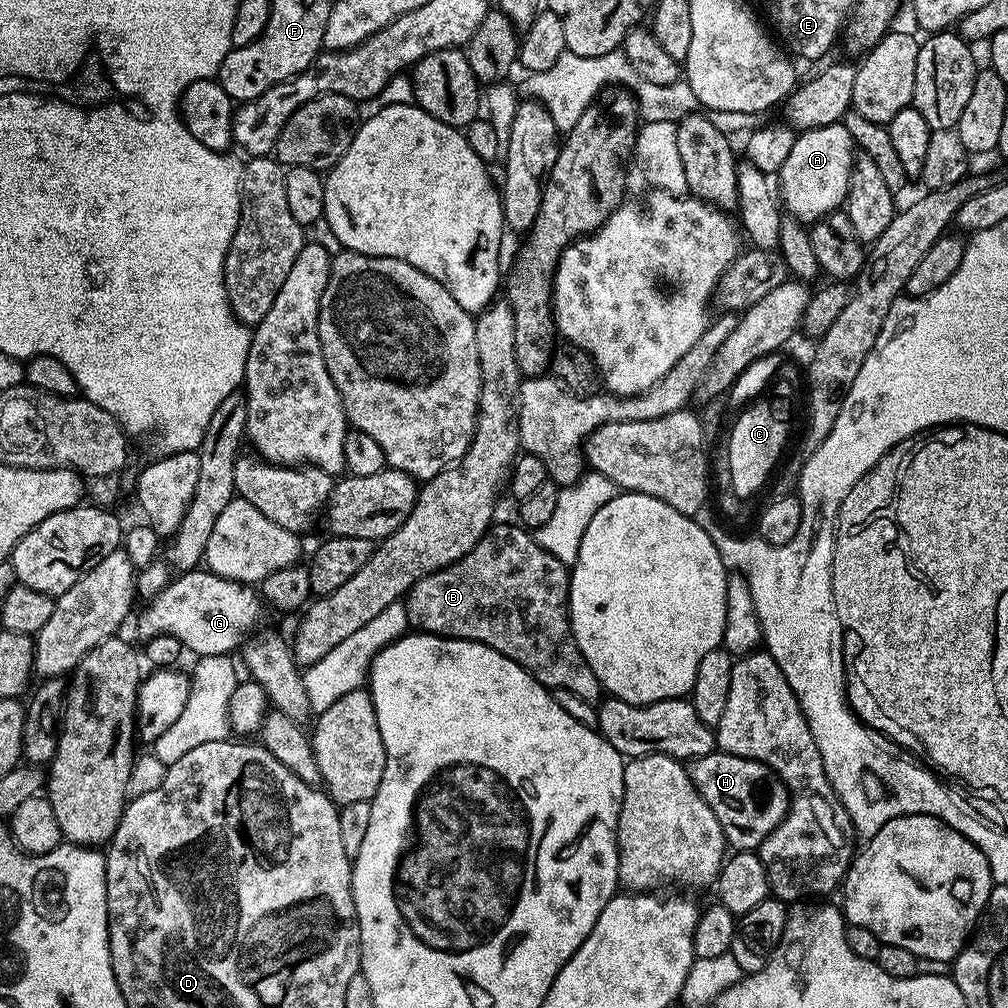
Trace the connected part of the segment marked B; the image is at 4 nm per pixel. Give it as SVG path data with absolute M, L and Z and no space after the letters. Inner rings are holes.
M500 522L493 523L492 527L485 532L484 537L481 538L461 560L456 560L450 566L440 568L436 572L430 573L428 576L422 577L422 579L409 590L406 599L403 601L404 608L408 611L408 623L413 629L422 632L430 632L434 636L449 636L451 640L473 640L474 642L482 642L486 646L498 650L498 654L506 654L506 658L518 662L538 683L544 685L545 688L549 690L555 690L557 688L570 690L570 694L578 694L578 698L582 698L583 700L591 700L593 702L599 701L602 696L600 683L594 674L594 670L590 670L586 658L582 658L582 650L578 650L578 646L574 642L572 627L568 621L569 565L563 564L554 554L547 552L546 549L535 540L531 531L525 530L515 523L513 524L514 525L500 524Z

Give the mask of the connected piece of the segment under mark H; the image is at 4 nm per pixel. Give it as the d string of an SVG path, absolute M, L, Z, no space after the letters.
M719 750L687 761L686 767L690 782L694 782L706 806L714 810L714 818L724 827L724 839L733 849L741 852L759 849L760 843L783 822L790 797L788 787L773 768Z

